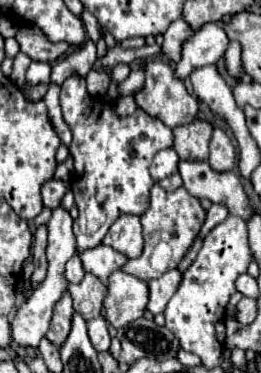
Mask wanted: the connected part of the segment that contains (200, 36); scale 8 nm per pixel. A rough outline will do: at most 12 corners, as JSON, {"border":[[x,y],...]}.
{"border":[[205,23],[183,41],[179,79],[217,63],[227,49],[219,23]]}

